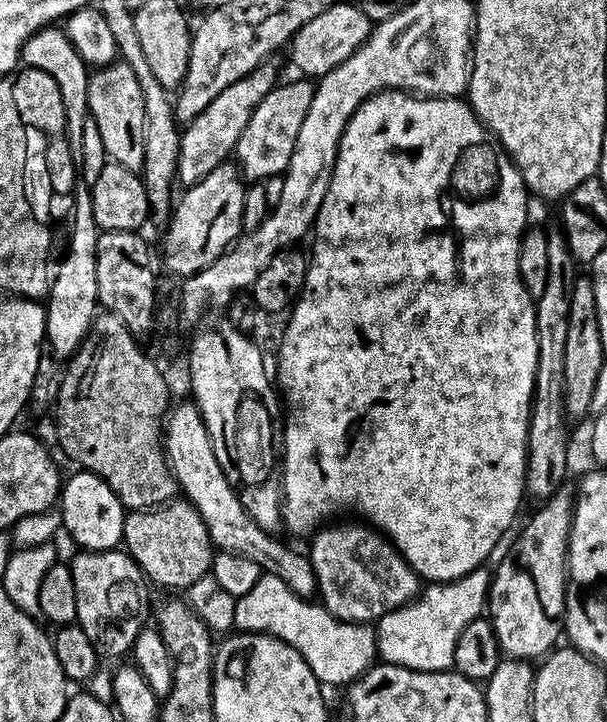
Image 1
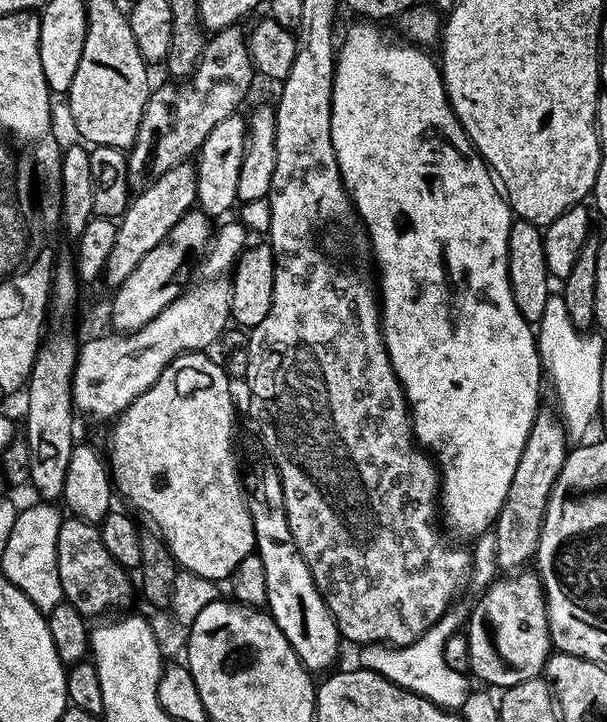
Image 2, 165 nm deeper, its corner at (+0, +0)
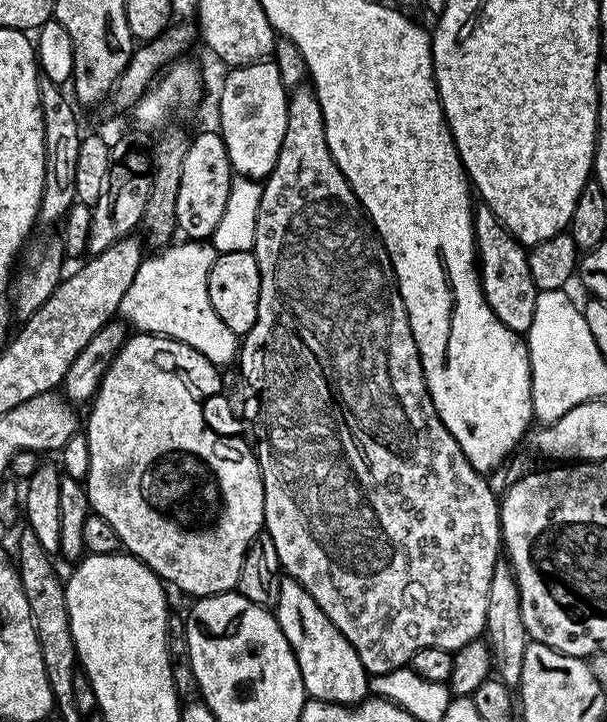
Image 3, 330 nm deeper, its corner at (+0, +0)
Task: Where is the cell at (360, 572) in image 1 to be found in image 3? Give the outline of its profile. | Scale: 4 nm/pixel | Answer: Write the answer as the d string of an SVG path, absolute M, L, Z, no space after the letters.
M301 86L295 89L288 98L286 138L282 138L282 150L278 154L278 162L274 166L272 173L268 175L267 180L263 181L260 189L258 218L256 219L256 246L254 249L256 261L258 262L258 270L260 271L258 318L254 322L252 329L248 331L247 336L243 337L242 347L238 353L238 363L240 362L240 370L238 372L241 377L248 378L259 397L258 426L260 426L260 441L255 441L254 451L257 460L260 462L260 473L262 474L262 482L264 483L263 531L274 542L274 550L278 550L278 558L280 559L283 575L297 580L306 590L306 594L310 594L310 598L314 598L314 602L318 602L318 606L322 606L322 614L326 614L326 618L330 618L330 622L334 622L334 626L338 626L338 630L346 638L346 642L350 642L350 646L354 646L358 658L362 658L362 666L365 670L371 675L376 676L384 675L387 672L394 671L396 668L405 667L411 661L415 652L422 650L426 646L438 646L442 650L455 654L459 652L462 646L466 646L472 640L479 640L485 635L486 598L490 598L490 578L494 578L494 566L496 565L496 561L501 559L502 556L502 537L500 534L500 502L497 493L492 493L491 486L484 481L487 479L481 473L476 472L474 466L470 466L466 454L462 454L458 442L454 442L450 430L446 430L442 418L438 418L438 410L434 410L434 402L428 393L426 378L422 370L422 362L418 354L418 346L414 342L414 334L410 330L408 311L400 297L400 291L396 285L396 275L392 269L388 251L386 251L384 245L380 243L379 239L374 235L373 229L367 223L356 222L356 216L361 211L360 201L352 193L352 187L346 182L342 170L336 165L328 149L324 119L322 118L322 106L318 102L316 93L308 86Z

